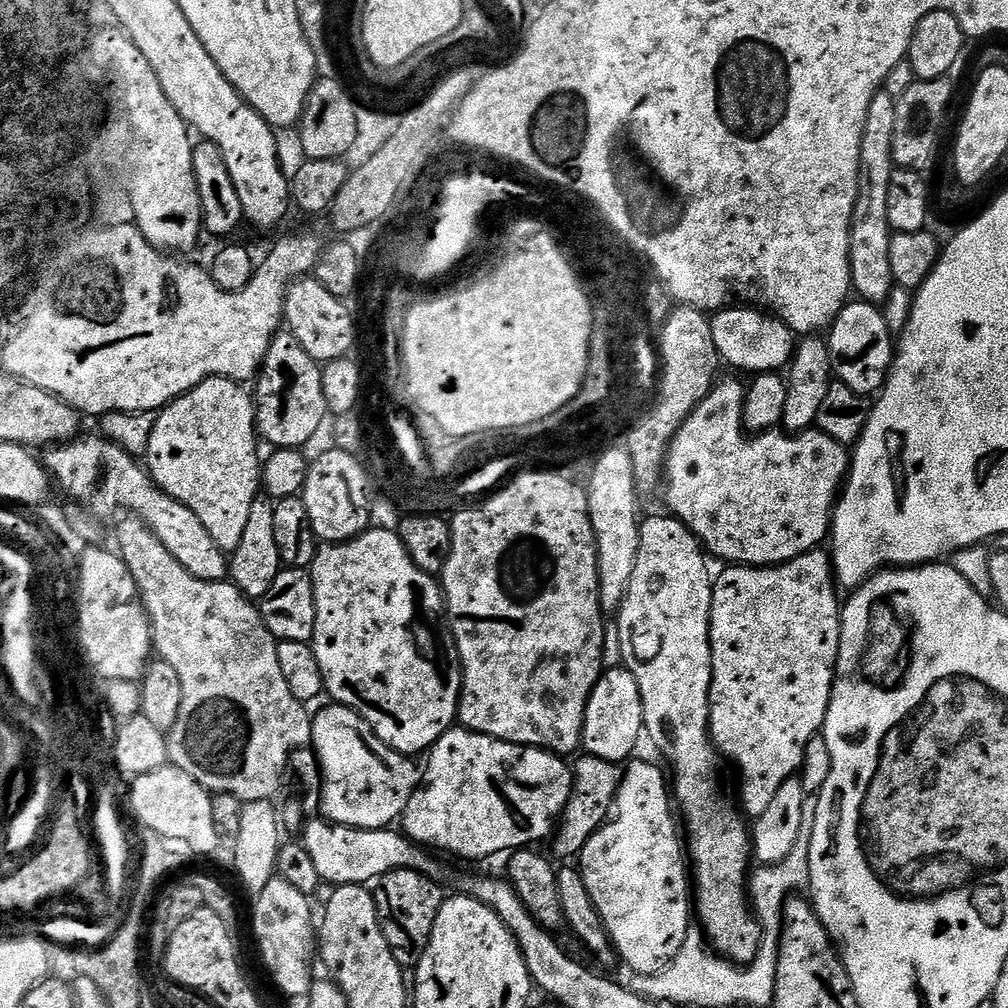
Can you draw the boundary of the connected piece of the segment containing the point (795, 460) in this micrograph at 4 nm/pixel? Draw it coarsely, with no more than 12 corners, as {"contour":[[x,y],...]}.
{"contour":[[713,383],[667,447],[671,515],[724,562],[825,539],[850,463]]}

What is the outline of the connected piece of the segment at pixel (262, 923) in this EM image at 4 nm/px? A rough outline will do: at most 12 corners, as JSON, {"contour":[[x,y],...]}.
{"contour":[[274,876],[254,932],[287,997],[308,994],[316,942],[307,893]]}

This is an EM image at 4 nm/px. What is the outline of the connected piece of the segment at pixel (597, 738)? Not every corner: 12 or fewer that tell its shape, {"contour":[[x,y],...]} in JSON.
{"contour":[[627,668],[597,675],[584,706],[582,748],[613,762],[644,732]]}

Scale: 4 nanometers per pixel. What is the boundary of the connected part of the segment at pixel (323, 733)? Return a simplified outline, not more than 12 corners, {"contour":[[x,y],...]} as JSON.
{"contour":[[339,702],[314,716],[318,795],[337,824],[391,825],[397,752]]}

